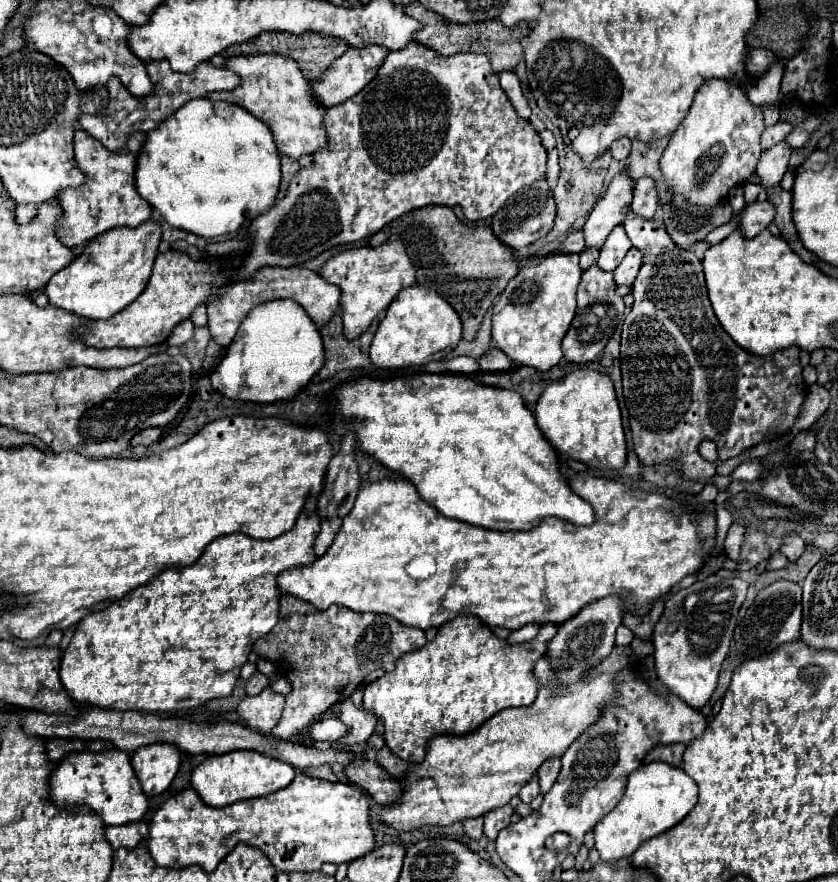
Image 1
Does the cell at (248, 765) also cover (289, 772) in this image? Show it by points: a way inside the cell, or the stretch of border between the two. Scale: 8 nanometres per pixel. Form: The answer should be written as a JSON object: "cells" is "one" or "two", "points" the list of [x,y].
{"cells":"one","points":[[257,763],[262,769],[273,771]]}

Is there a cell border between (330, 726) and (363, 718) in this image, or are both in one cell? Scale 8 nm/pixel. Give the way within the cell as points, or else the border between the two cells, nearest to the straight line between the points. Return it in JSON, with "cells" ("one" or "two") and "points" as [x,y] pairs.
{"cells":"two","points":[[337,714],[339,716],[339,719],[348,727],[348,735],[344,738],[344,740],[340,740],[340,742]]}

